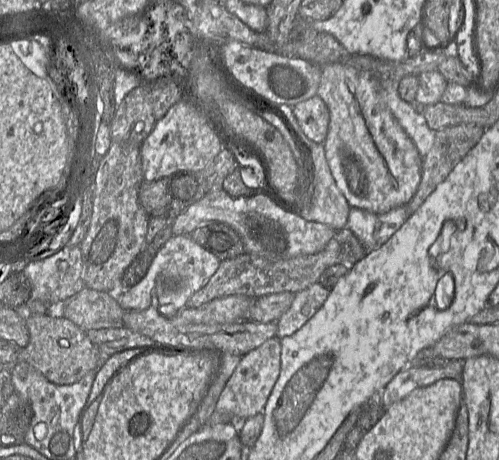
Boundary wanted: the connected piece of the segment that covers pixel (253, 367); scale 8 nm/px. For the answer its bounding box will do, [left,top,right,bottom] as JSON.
[216,337,281,422]

